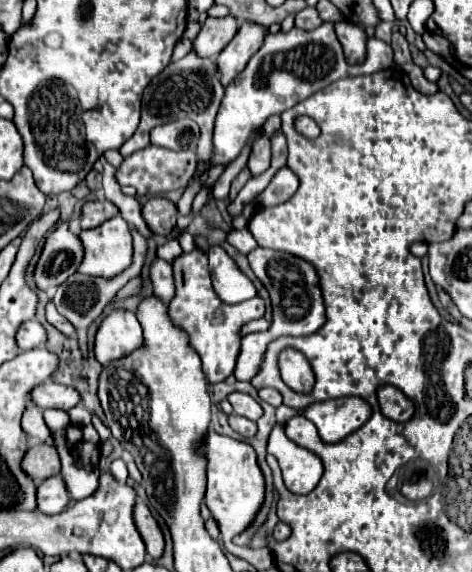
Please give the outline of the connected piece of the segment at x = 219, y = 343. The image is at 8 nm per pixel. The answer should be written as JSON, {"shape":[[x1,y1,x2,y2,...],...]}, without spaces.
{"shape":[[193,249,191,253,181,253,173,261,173,277,175,277,175,297,169,303,171,319,175,319,175,323,187,331,191,345,201,357,207,381,209,383,225,381,235,369,239,341,241,341,239,339,241,325,251,319,261,319,265,313,265,303,261,297,253,297,237,305,221,303,211,287,207,253,201,249]]}

